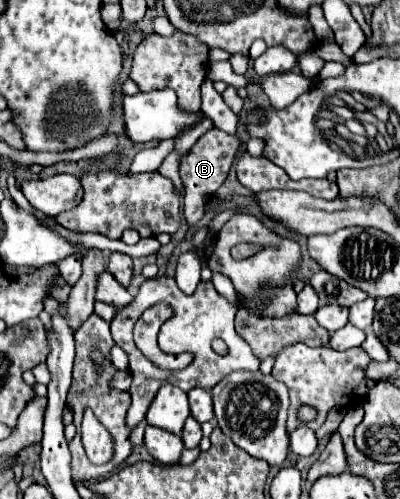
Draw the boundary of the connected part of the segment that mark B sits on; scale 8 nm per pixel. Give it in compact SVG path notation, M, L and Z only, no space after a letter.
M213 128L213 130L205 132L198 142L195 142L195 146L191 148L191 152L187 156L183 156L179 172L181 172L181 178L183 178L183 186L185 186L183 214L185 214L185 220L189 224L195 224L203 218L203 206L211 200L215 190L225 182L237 150L239 150L237 136L229 136L229 134Z

